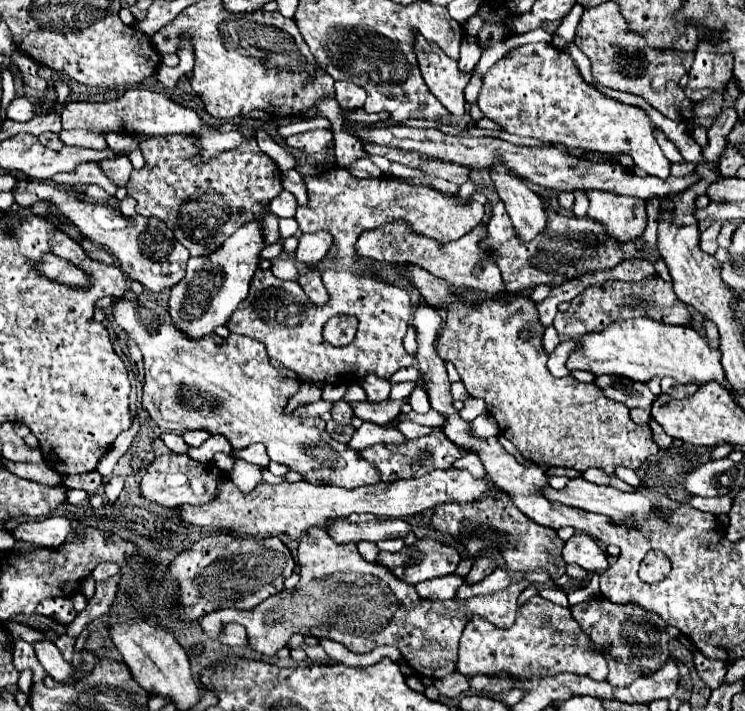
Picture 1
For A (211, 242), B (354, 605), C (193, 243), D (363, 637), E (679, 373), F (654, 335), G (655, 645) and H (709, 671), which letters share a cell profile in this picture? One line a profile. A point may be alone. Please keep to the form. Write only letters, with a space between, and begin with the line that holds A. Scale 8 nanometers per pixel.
A C
B D
E F
G
H

